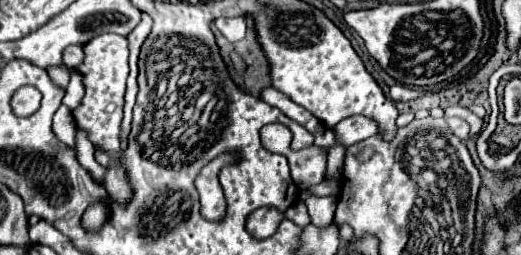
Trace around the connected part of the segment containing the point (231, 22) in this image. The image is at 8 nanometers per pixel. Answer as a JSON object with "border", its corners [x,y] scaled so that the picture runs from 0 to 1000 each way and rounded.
{"border":[[[449,63],[449,71],[415,71],[415,110],[430,133],[430,149],[441,149],[445,165],[464,157],[472,141],[472,71]]]}

